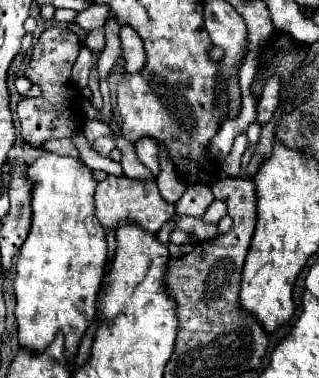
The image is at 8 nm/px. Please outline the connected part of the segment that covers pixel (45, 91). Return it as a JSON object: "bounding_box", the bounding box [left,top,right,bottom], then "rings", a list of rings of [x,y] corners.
{"bounding_box":[16,26,84,146],"rings":[[[52,26],[42,32],[38,38],[38,44],[32,50],[32,60],[30,66],[26,68],[24,76],[30,78],[34,84],[42,86],[42,96],[40,98],[24,98],[20,100],[16,112],[20,118],[20,128],[22,128],[22,138],[32,144],[32,146],[42,146],[46,140],[52,138],[68,138],[72,136],[74,130],[82,128],[84,116],[80,114],[78,102],[80,94],[76,94],[74,102],[66,100],[66,90],[64,86],[70,84],[70,70],[78,58],[80,52],[80,40],[78,36],[66,28],[66,26]]]}

